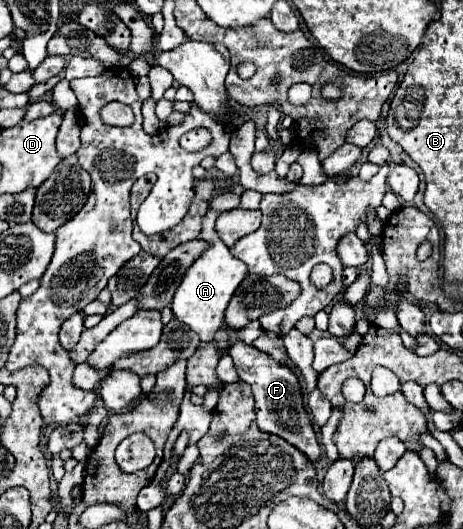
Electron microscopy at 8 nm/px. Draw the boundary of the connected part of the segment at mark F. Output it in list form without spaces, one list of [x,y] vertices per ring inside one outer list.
[[[242,341],[232,343],[228,353],[234,359],[234,367],[238,371],[238,377],[252,385],[254,399],[256,399],[256,423],[258,423],[258,427],[266,433],[274,433],[274,435],[286,439],[288,443],[298,447],[302,453],[306,453],[306,457],[310,461],[316,461],[322,453],[322,447],[320,447],[320,441],[316,439],[312,423],[306,415],[300,383],[298,383],[294,371],[286,365],[278,365],[270,355],[266,355],[266,353],[258,351],[256,347],[246,345]]]

